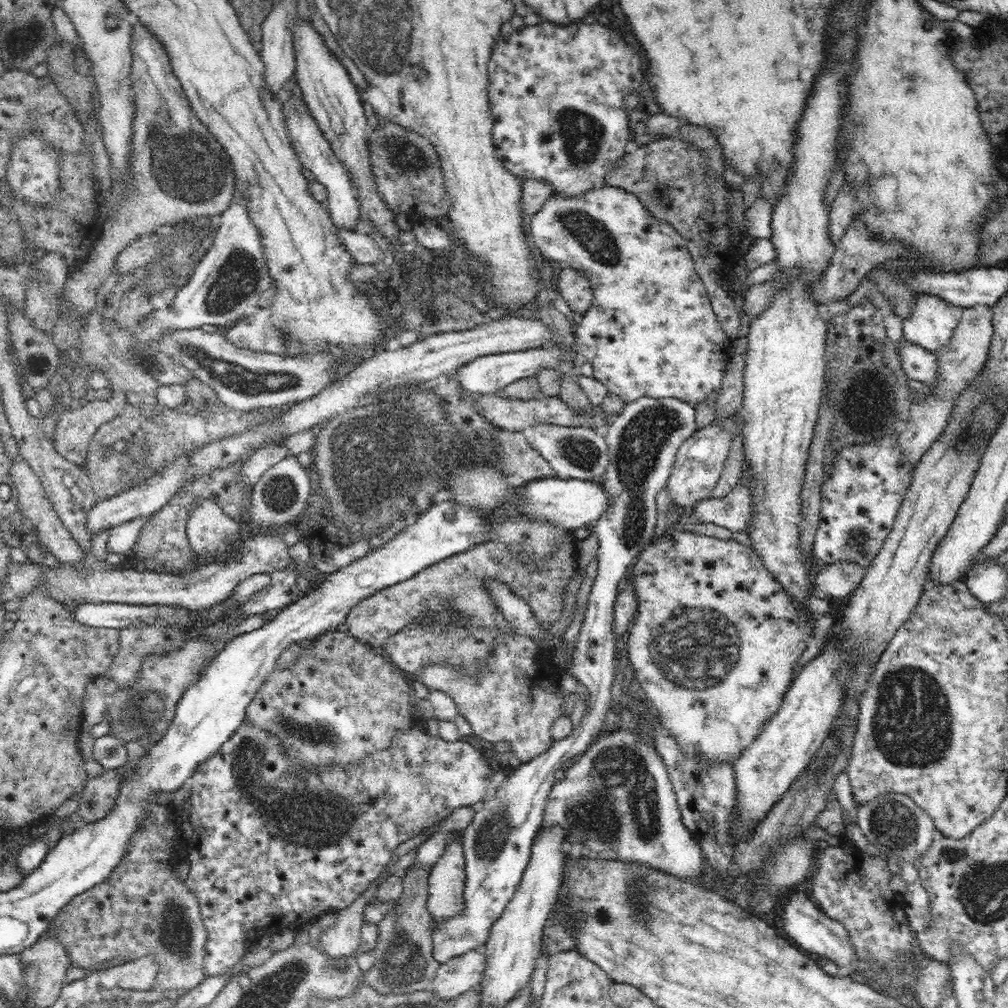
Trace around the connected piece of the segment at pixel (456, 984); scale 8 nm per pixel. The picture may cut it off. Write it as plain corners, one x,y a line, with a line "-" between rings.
472,950
442,964
432,982
434,992
440,998
450,1000
450,998
458,998
470,988
480,986
484,970
486,970
486,960
488,960
486,952

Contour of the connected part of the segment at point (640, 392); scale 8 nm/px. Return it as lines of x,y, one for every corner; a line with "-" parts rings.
614,186
588,192
582,200
564,200
554,194
544,208
526,222
526,228
544,258
574,268
590,280
594,302
578,328
574,328
574,348
582,360
592,362
594,378
606,384
612,394
620,396
624,404
648,396
654,400
676,398
696,408
698,402
722,388
734,344
718,322
718,314
712,308
704,280
696,272
688,244
674,228
656,220
652,212
640,204
636,194

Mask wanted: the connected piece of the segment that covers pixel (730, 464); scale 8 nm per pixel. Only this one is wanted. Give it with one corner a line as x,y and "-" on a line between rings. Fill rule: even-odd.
736,434
732,440
732,446
730,446
730,454
728,454
724,472
722,472
718,484
712,488
708,498
726,498
740,484
740,480
744,478
744,470
746,470
744,460
746,460
744,436

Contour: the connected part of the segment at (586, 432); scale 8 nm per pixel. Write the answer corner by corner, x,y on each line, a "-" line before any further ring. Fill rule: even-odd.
548,422
532,424
528,430
528,440
534,446
534,450
550,462
550,468
558,478
564,480
596,480
598,476
606,474
608,468
608,444
602,432
592,428
568,428
568,426
556,426

